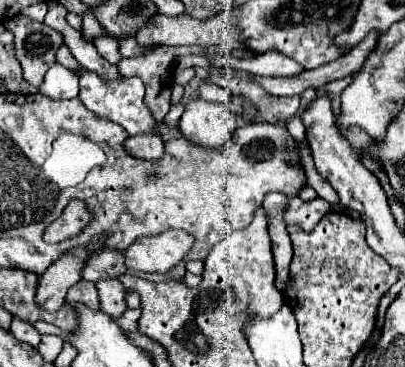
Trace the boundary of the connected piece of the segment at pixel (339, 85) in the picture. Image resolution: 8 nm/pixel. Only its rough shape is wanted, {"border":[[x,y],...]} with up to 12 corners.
{"border":[[353,76],[333,80],[317,94],[333,98],[335,118],[341,106],[341,92],[353,82]]}

